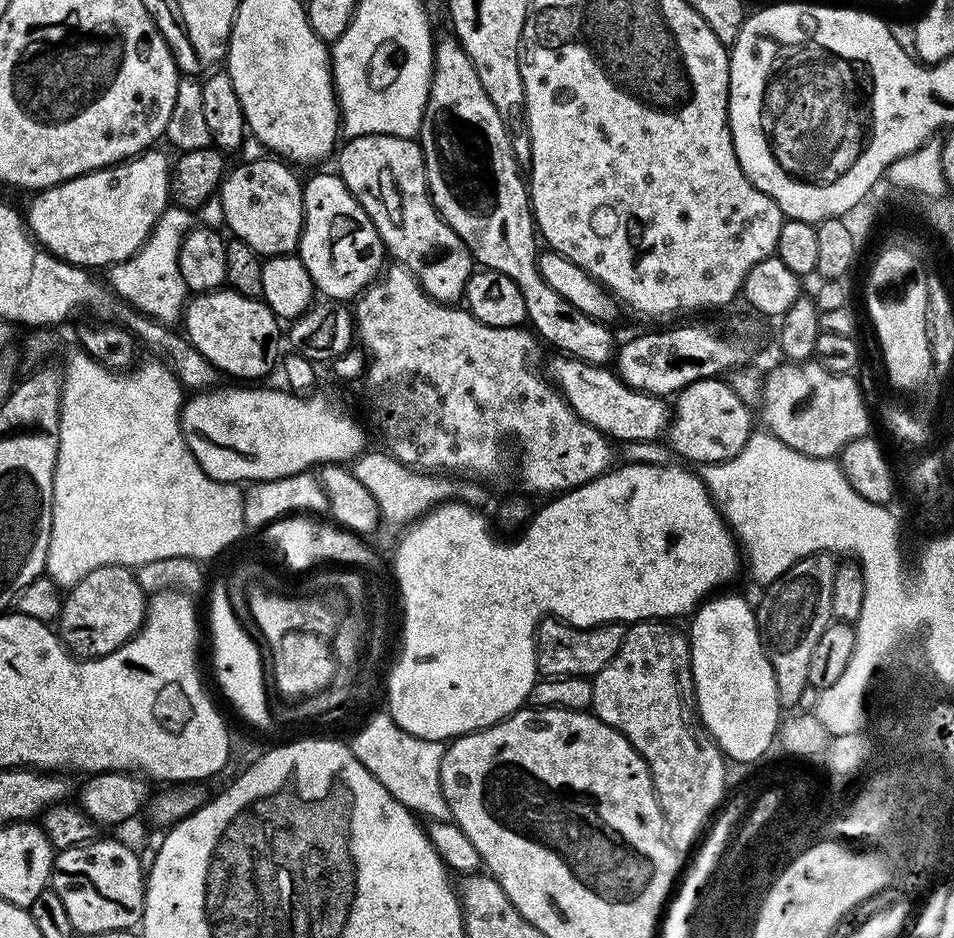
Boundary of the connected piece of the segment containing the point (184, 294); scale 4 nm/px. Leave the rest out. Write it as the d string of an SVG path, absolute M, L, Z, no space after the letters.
M175 204L169 205L169 208L159 216L154 230L139 251L129 259L111 265L107 273L109 276L106 276L110 289L123 302L161 324L170 326L177 323L188 300L188 287L178 267L178 250L181 249L186 233L195 227L197 221L195 215L197 213L193 209Z

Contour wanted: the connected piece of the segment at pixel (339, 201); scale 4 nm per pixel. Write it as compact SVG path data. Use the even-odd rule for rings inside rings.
M335 171L320 172L303 181L304 229L300 235L298 255L302 266L312 279L312 287L321 297L341 302L355 301L356 297L383 273L386 267L386 249L374 222L362 210L358 198L346 186L346 182Z

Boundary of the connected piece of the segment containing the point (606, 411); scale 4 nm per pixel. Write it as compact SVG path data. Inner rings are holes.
M553 355L546 374L560 389L565 402L575 410L578 418L590 422L598 431L616 442L646 442L660 440L667 433L670 408L661 397L651 396L631 388L611 367L587 364L573 356Z

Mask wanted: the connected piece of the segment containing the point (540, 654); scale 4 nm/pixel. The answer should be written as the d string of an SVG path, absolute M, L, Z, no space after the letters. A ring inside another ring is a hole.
M545 616L536 627L536 671L541 677L583 676L591 678L610 666L614 654L622 650L624 633L623 623L599 624L593 628L579 628L565 624L554 616Z

